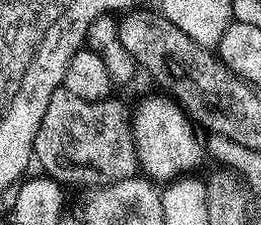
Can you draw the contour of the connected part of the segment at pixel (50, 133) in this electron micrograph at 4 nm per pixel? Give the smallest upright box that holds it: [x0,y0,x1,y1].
[33,89,138,185]

